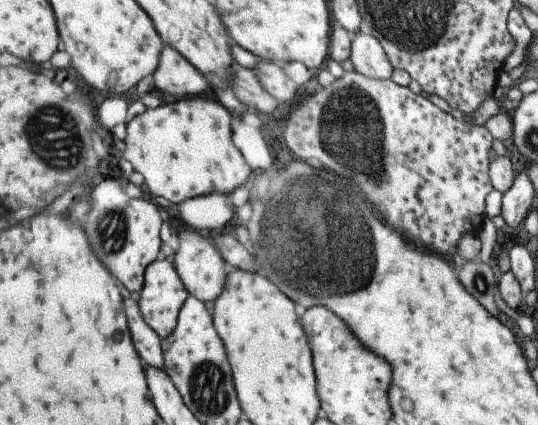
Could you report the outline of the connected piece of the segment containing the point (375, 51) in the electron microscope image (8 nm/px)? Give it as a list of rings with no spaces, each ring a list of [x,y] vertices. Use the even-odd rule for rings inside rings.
[[[369,32],[356,33],[350,61],[357,71],[366,76],[384,80],[392,79],[395,67],[381,42]]]

